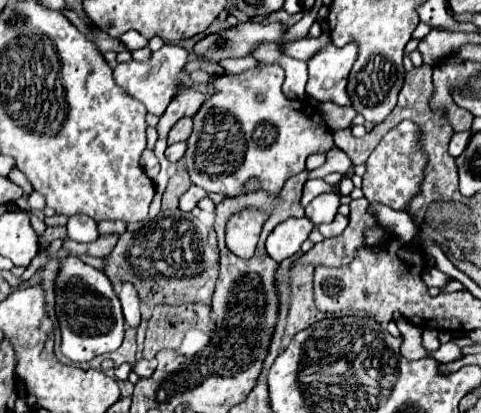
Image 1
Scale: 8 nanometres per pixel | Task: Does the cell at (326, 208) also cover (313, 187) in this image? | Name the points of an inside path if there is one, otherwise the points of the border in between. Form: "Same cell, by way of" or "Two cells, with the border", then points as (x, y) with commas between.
Two cells, with the border (304, 208), (313, 199), (315, 199), (315, 197), (318, 197), (323, 193), (333, 192), (339, 194)

